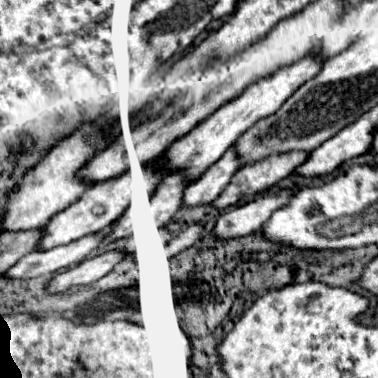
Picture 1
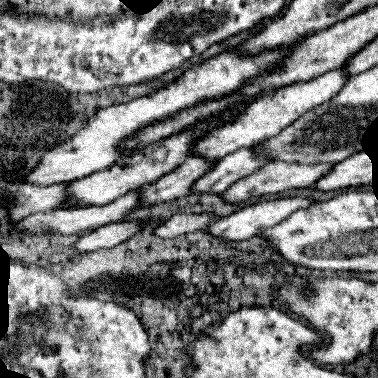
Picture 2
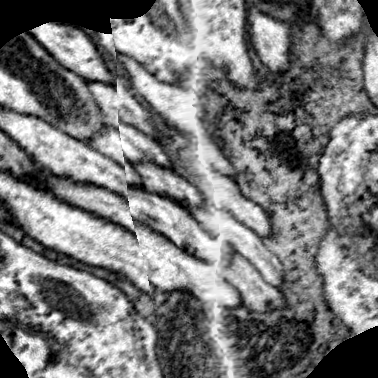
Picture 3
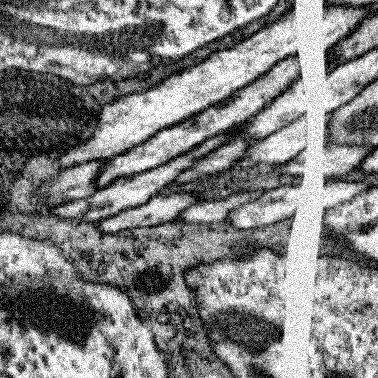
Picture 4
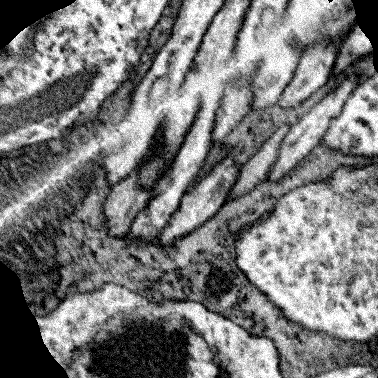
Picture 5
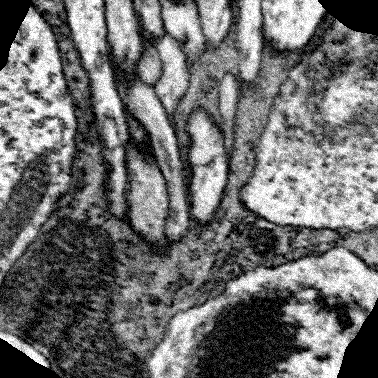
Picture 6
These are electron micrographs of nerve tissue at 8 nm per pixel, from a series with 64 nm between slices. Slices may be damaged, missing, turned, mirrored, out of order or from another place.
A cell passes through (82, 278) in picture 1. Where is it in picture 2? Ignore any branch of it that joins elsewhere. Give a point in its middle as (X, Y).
(112, 234)

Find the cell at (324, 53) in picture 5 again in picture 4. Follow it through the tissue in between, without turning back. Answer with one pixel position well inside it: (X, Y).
(332, 163)

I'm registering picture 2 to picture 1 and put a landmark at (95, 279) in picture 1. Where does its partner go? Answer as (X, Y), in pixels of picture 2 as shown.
(88, 256)

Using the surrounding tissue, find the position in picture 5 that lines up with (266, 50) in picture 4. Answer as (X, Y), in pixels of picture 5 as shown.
(192, 25)

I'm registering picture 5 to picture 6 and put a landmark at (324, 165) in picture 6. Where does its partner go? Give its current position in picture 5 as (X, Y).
(320, 247)

